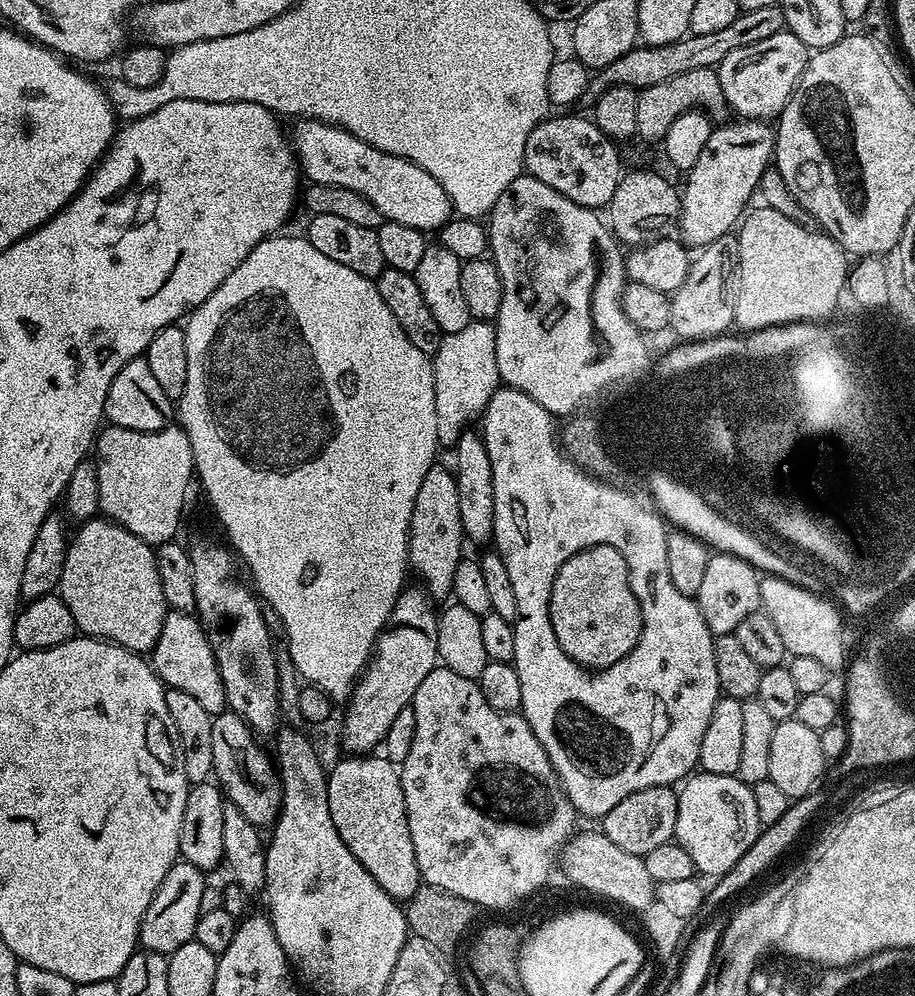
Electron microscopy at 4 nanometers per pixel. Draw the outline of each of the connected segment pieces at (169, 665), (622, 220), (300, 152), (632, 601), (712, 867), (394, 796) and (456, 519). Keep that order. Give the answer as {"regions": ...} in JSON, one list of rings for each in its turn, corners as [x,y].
{"regions":[[[[169,611],[162,622],[162,634],[158,634],[158,642],[152,647],[150,663],[161,684],[191,694],[212,716],[228,708],[226,690],[222,686],[222,674],[218,674],[212,643],[195,615]]],[[[644,168],[637,172],[625,171],[618,182],[618,190],[614,190],[614,198],[608,203],[606,223],[624,246],[639,246],[671,237],[680,218],[680,197],[677,185],[675,188],[656,172],[647,172]]],[[[297,119],[290,128],[290,143],[297,165],[305,177],[314,184],[342,186],[362,194],[380,211],[384,220],[402,222],[402,226],[414,226],[425,234],[435,233],[453,219],[452,203],[438,186],[438,178],[430,178],[422,166],[406,158],[398,158],[362,142],[346,129],[321,120]]],[[[599,544],[572,555],[551,587],[550,620],[563,652],[581,667],[609,668],[624,658],[641,636],[641,608],[630,589],[629,568],[621,552]]],[[[697,771],[679,785],[678,822],[674,840],[682,846],[682,850],[686,850],[686,854],[690,854],[701,877],[719,878],[727,874],[742,858],[742,854],[750,850],[761,831],[754,794],[739,776]]],[[[352,754],[349,760],[340,760],[331,765],[328,772],[328,801],[330,818],[334,818],[334,827],[346,842],[350,854],[370,870],[370,878],[390,894],[397,902],[411,900],[413,894],[422,887],[418,858],[414,858],[414,842],[410,838],[410,822],[406,818],[406,802],[400,785],[400,773],[397,765],[389,762],[383,754]]],[[[433,464],[426,478],[422,478],[418,498],[414,498],[414,510],[408,531],[408,563],[411,571],[420,575],[419,583],[424,591],[433,598],[452,596],[454,570],[458,570],[465,555],[464,544],[466,545],[462,514],[458,510],[456,477],[449,469],[447,472],[442,464]]]]}

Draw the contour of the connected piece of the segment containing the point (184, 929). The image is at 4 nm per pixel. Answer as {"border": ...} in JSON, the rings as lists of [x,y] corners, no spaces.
{"border":[[[177,862],[162,878],[162,886],[154,894],[146,914],[142,918],[140,938],[138,941],[141,949],[150,952],[163,952],[171,954],[186,942],[194,939],[196,934],[196,920],[202,912],[204,901],[205,873],[187,862]]]}

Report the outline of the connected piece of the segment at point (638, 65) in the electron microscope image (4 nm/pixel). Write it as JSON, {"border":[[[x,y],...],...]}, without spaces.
{"border":[[[765,6],[762,10],[750,10],[741,12],[730,26],[723,30],[711,32],[711,34],[689,34],[683,36],[678,42],[670,42],[666,46],[637,46],[622,54],[622,58],[614,58],[610,66],[599,69],[589,79],[588,89],[583,98],[583,103],[588,106],[595,105],[606,90],[614,86],[626,86],[627,88],[649,88],[658,86],[658,82],[666,82],[678,74],[686,74],[689,70],[702,70],[703,68],[716,68],[730,50],[742,50],[742,46],[754,46],[754,42],[762,42],[770,38],[770,34],[778,34],[785,31],[784,10],[780,6]]]}

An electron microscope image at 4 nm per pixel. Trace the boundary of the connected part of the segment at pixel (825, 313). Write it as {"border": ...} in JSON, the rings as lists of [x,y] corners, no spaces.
{"border":[[[754,208],[738,228],[740,265],[735,327],[752,332],[779,324],[827,321],[840,295],[843,297],[846,292],[850,260],[844,249],[823,231],[811,232],[776,208]]]}

